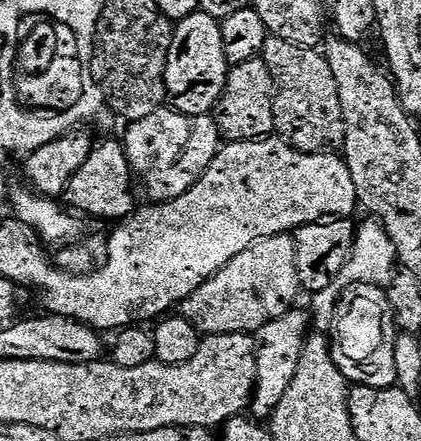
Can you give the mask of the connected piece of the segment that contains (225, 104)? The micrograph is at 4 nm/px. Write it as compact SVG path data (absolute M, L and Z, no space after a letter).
M261 57L231 66L226 88L212 114L214 122L218 124L219 136L231 143L247 143L275 134L274 82L272 73L268 73L268 65L264 65Z

